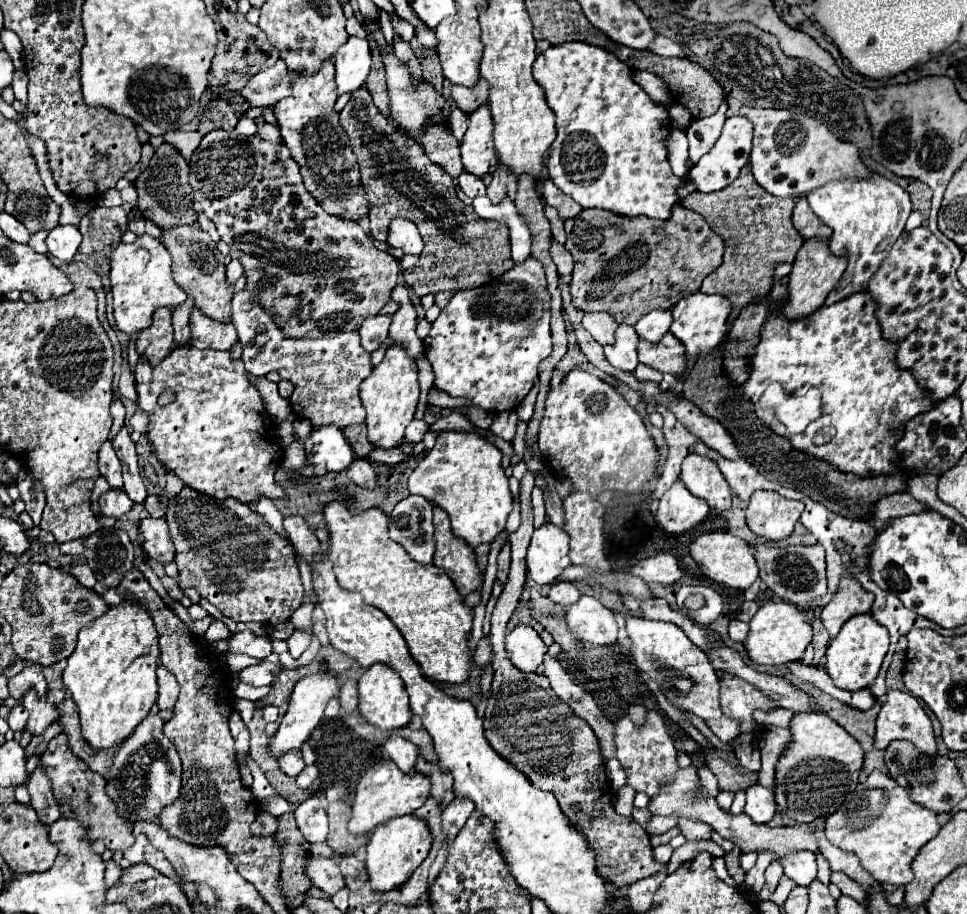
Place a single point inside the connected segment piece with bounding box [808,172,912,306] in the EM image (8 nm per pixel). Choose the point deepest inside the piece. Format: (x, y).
(867, 216)

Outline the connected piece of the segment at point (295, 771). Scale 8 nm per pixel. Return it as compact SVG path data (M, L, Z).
M290 750L284 756L278 758L278 766L286 776L298 776L304 768L304 760L302 760L302 752L300 750Z

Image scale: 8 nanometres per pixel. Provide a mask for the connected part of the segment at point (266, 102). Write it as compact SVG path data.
M278 60L274 66L252 76L250 84L242 90L242 96L250 102L250 106L274 106L282 98L290 96L290 84L292 74L288 74L284 60Z

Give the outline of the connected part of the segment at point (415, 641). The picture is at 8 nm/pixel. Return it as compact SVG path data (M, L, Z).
M330 502L324 506L324 516L330 532L330 562L334 564L334 574L338 584L346 590L360 592L368 606L380 608L402 632L408 650L416 664L420 666L424 678L430 682L446 682L446 684L462 684L470 678L470 670L474 666L474 650L468 646L468 636L472 630L474 610L464 604L464 598L456 590L454 582L448 574L434 564L420 564L410 558L402 544L390 540L388 536L388 518L382 510L370 508L358 516L350 514L346 506L338 502Z

